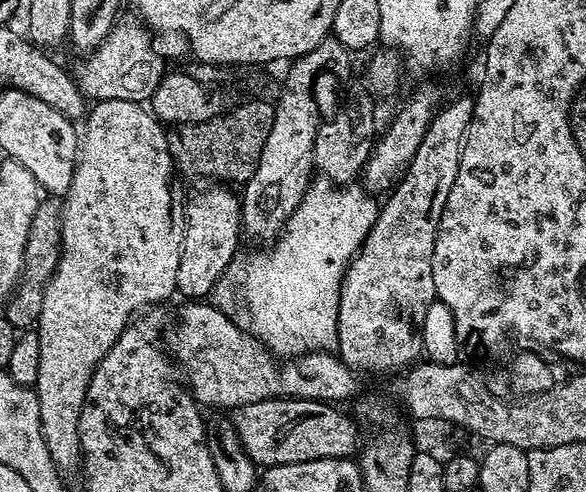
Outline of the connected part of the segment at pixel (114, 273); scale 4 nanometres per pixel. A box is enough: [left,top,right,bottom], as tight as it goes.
[33,99,185,473]

